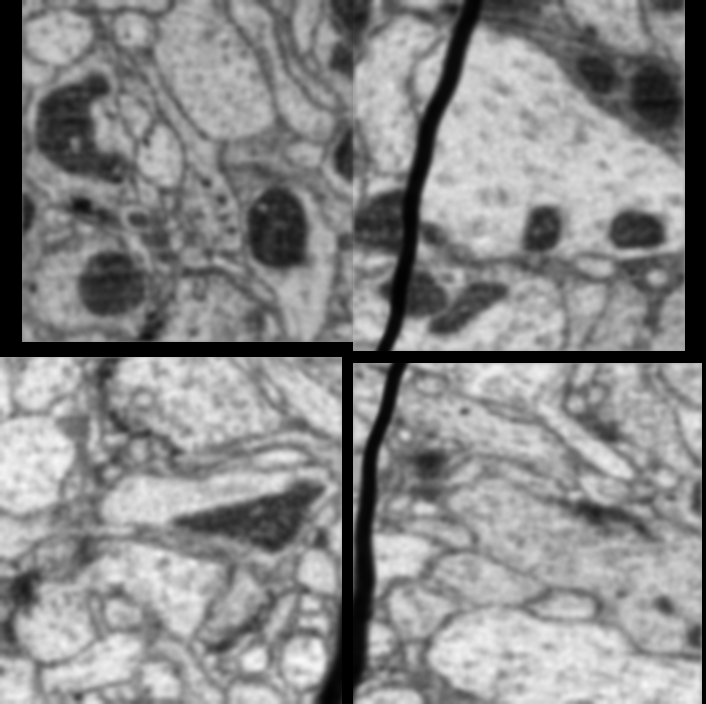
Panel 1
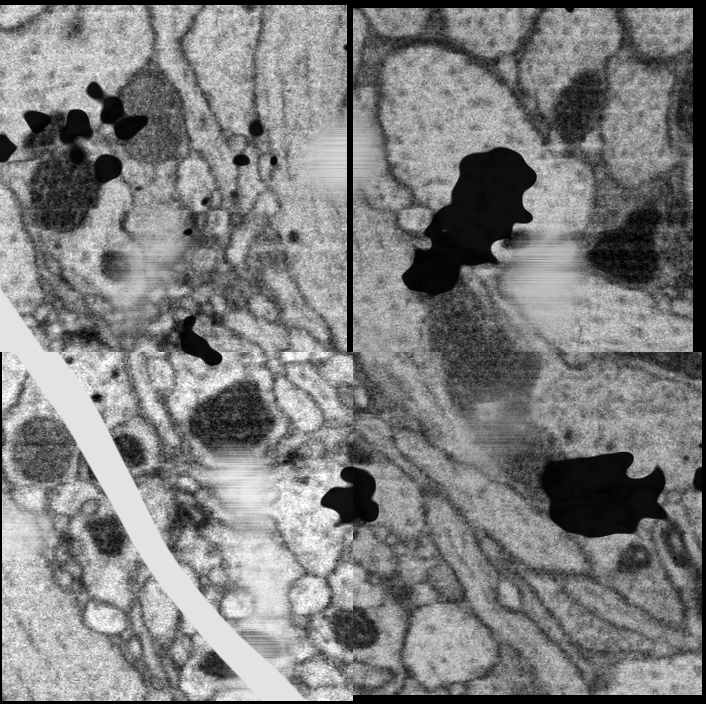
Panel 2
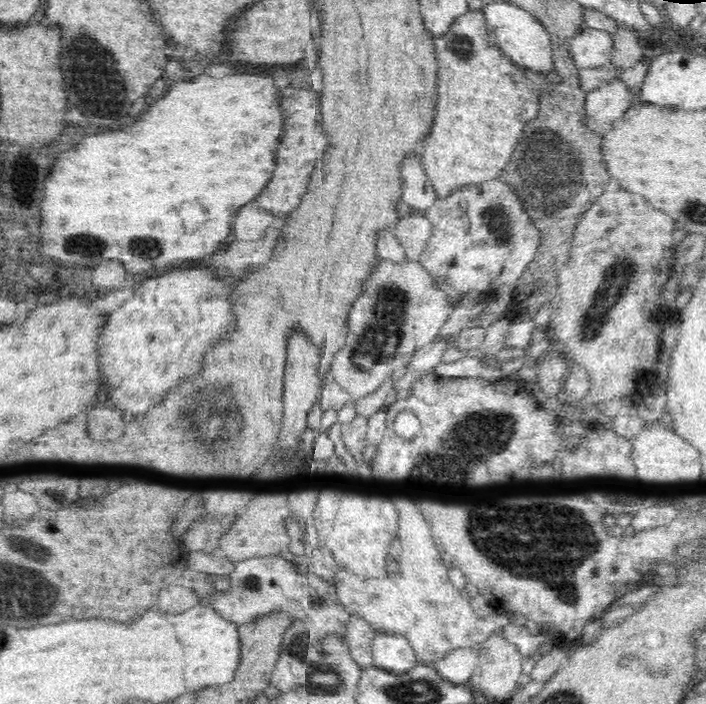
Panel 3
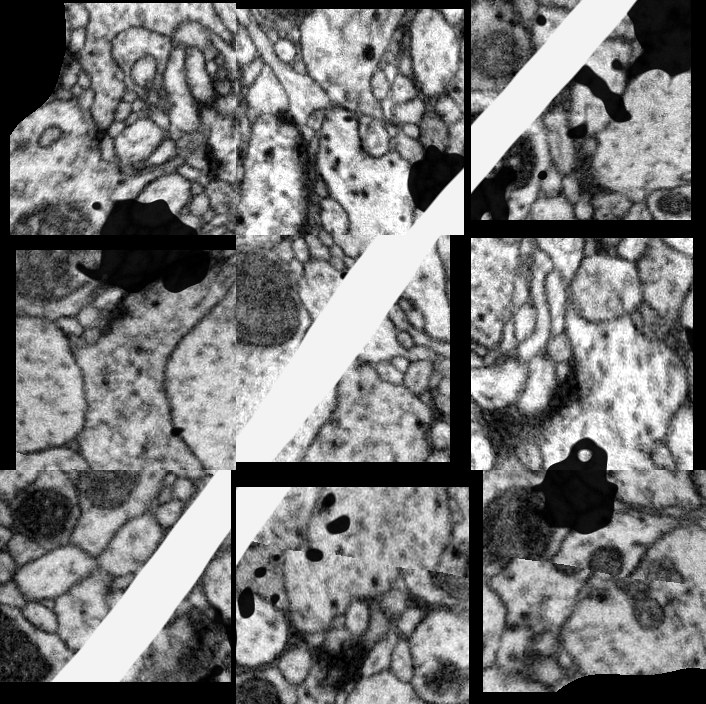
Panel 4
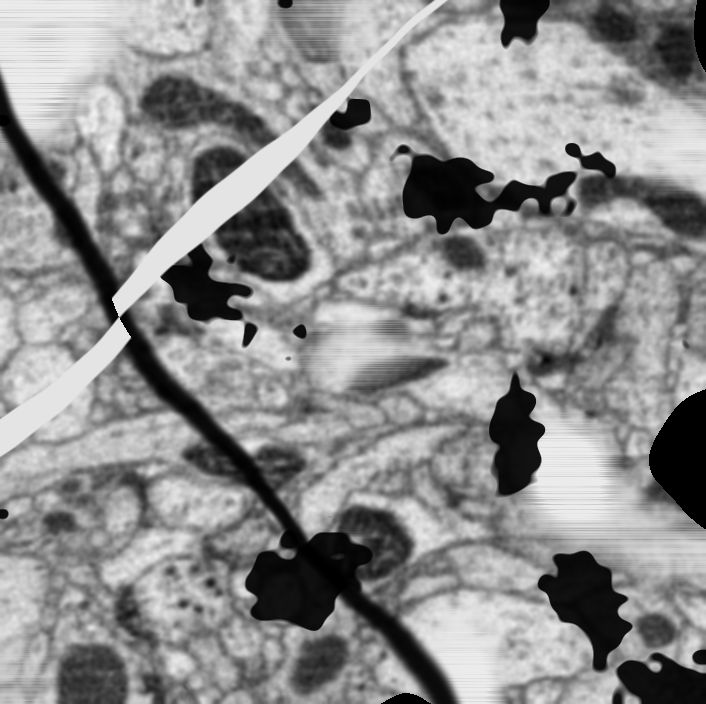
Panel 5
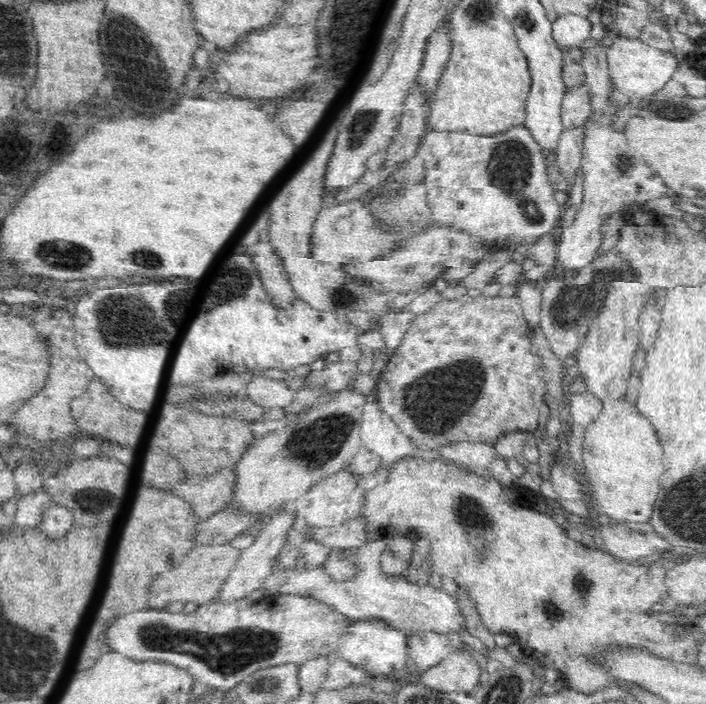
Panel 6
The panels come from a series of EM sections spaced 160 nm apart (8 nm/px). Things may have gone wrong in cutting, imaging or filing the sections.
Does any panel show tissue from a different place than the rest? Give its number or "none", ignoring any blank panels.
4

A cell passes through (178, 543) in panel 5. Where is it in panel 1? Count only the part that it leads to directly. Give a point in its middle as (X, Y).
(110, 660)

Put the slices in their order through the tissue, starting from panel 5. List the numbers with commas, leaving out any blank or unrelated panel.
5, 1, 6, 3, 2

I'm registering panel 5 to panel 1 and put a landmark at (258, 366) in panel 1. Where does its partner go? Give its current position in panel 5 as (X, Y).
(254, 354)

